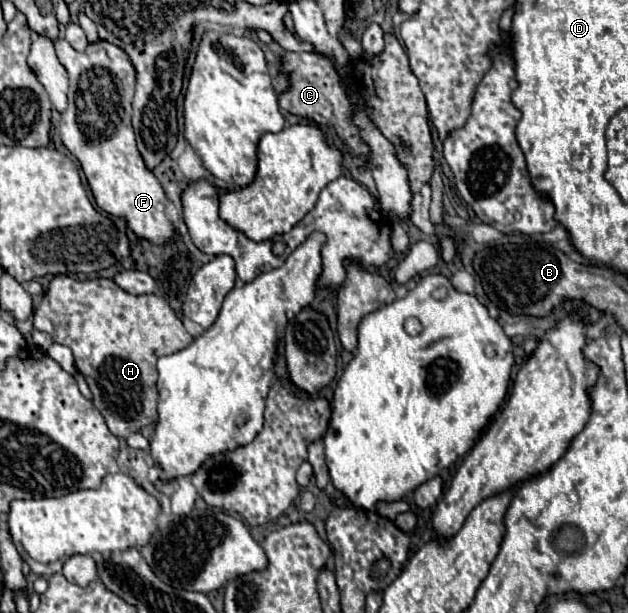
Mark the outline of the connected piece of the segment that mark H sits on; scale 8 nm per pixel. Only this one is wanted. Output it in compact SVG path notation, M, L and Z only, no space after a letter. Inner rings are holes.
M56 275L38 309L34 311L34 327L38 331L46 331L54 337L56 343L66 345L74 353L76 369L84 375L92 395L94 395L94 407L102 413L106 425L116 437L128 437L136 431L140 431L144 425L150 425L158 419L156 405L158 405L158 393L156 393L156 359L160 355L176 353L184 347L188 347L194 337L184 329L180 317L168 307L168 303L158 295L130 295L126 291L120 291L116 283L110 279L98 277L88 281L76 281L68 275Z

